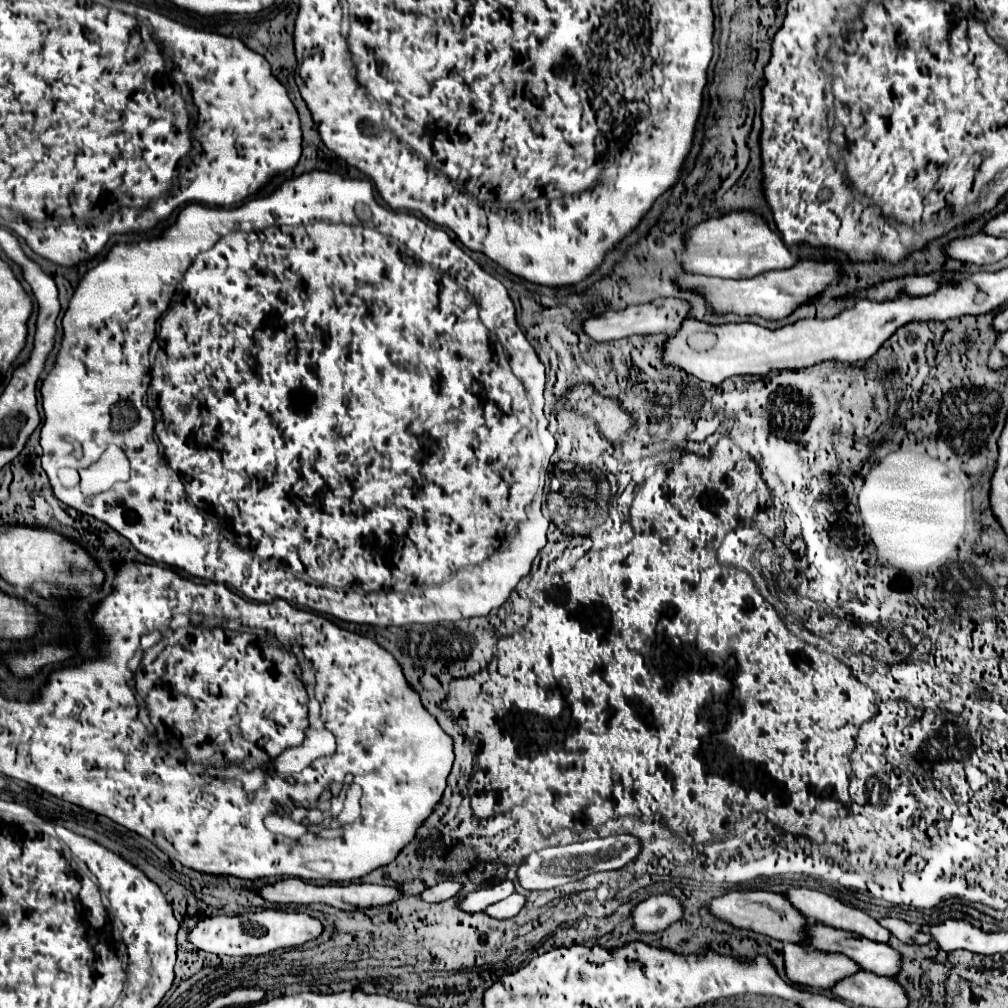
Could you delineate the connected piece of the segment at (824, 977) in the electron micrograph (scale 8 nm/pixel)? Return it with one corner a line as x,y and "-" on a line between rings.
794,942
784,944
786,974
792,982
816,990
830,990
840,980
858,974
862,968
840,952
824,952

